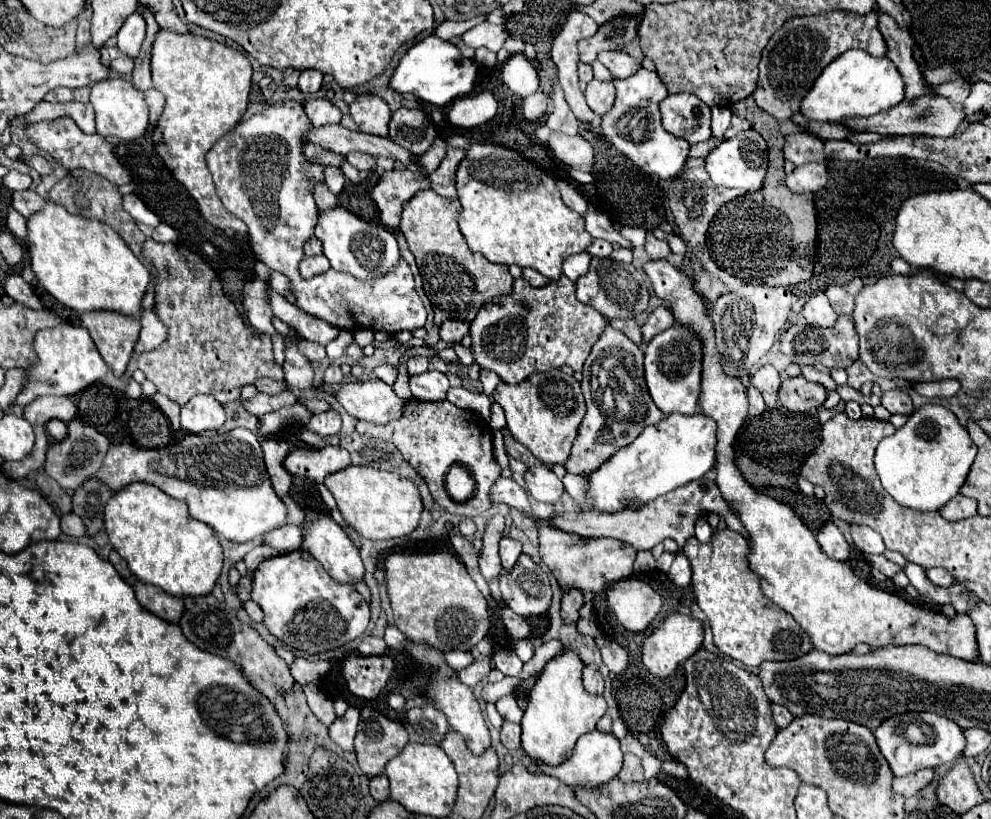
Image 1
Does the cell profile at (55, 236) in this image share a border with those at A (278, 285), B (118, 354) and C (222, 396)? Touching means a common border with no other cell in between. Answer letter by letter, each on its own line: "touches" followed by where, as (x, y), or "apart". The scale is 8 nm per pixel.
A: apart
B: touches (109, 311)
C: touches (145, 267)

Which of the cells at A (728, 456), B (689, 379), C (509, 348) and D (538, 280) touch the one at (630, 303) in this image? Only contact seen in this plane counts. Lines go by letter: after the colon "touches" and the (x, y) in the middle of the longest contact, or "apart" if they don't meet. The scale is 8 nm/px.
A: touches (646, 277)
B: apart
C: touches (589, 304)
D: apart

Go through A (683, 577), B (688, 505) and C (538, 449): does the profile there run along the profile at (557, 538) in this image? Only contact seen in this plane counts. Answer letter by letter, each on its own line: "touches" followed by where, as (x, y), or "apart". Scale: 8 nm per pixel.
A: apart
B: touches (592, 537)
C: apart

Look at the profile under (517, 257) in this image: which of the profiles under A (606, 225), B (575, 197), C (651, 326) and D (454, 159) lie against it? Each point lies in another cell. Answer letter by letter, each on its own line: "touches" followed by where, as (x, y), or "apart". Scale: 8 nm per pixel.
A: touches (586, 229)
B: touches (564, 201)
C: apart
D: touches (456, 175)

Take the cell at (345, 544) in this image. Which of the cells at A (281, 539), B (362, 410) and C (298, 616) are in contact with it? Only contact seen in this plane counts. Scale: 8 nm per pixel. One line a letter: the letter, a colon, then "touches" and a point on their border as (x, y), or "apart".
A: touches (302, 537)
B: apart
C: touches (324, 568)

